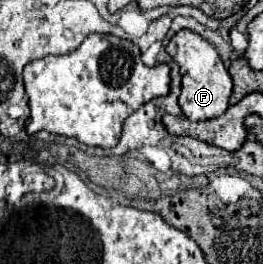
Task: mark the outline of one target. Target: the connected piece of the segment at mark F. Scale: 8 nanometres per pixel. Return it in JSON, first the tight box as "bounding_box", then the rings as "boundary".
{"bounding_box":[167,30,233,120],"boundary":[[[179,30],[171,38],[167,46],[167,54],[181,66],[183,88],[179,96],[179,106],[183,110],[183,116],[187,116],[189,120],[209,120],[209,118],[221,116],[229,106],[229,96],[233,92],[233,80],[227,68],[223,66],[215,46],[211,46],[205,38],[201,38],[199,34],[191,30]]]}

